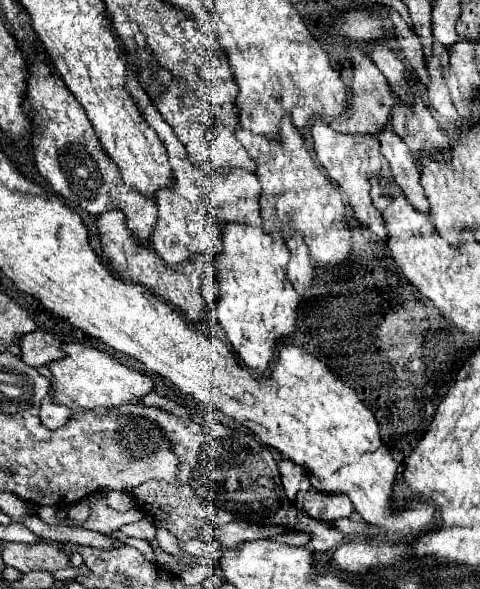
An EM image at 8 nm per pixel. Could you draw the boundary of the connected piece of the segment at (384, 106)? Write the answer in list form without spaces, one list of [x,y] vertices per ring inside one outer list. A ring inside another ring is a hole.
[[[351,47],[349,57],[353,59],[353,107],[349,107],[347,115],[331,121],[331,127],[337,133],[347,135],[379,135],[391,123],[391,111],[397,105],[397,99],[393,97],[387,79],[381,75],[377,65],[365,55],[365,51],[361,51],[359,47]]]

